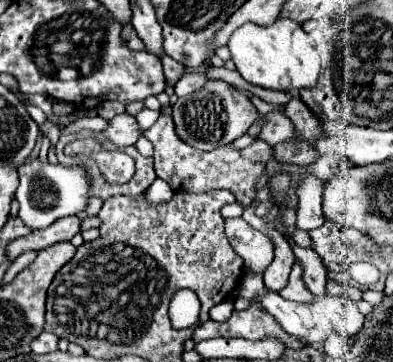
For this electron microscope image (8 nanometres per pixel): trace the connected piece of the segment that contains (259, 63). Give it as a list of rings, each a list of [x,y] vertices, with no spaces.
[[[278,18],[270,26],[244,24],[228,40],[232,60],[242,78],[254,86],[264,86],[272,90],[288,90],[296,94],[300,88],[312,88],[320,74],[320,54],[314,46],[312,36],[302,28],[302,24]]]

